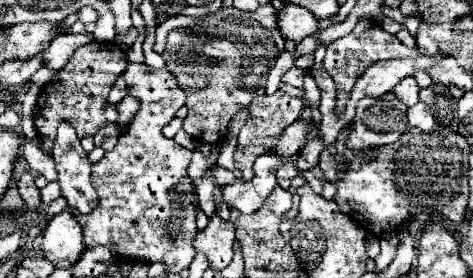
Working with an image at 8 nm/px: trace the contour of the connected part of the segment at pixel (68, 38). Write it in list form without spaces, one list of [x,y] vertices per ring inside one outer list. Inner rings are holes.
[[[70,33],[70,35],[64,35],[64,37],[56,37],[52,47],[48,47],[48,51],[44,51],[44,55],[42,55],[44,67],[60,71],[72,55],[72,47],[80,47],[84,43],[90,43],[92,39],[94,37],[86,35],[86,33]]]

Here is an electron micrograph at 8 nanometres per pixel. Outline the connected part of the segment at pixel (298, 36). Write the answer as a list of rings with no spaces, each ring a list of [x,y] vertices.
[[[284,1],[284,7],[276,11],[276,21],[280,35],[286,41],[294,43],[300,43],[304,37],[314,35],[318,31],[318,19],[312,15],[312,11],[288,1]]]

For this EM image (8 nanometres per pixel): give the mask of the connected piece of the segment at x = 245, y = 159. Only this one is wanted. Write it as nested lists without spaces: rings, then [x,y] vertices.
[[[276,91],[272,95],[258,95],[258,97],[252,99],[252,103],[248,105],[250,115],[246,119],[246,125],[240,129],[238,147],[236,147],[236,153],[234,153],[236,169],[240,171],[240,177],[244,181],[250,181],[254,177],[253,165],[256,157],[268,153],[276,145],[276,139],[282,135],[284,127],[292,125],[300,117],[302,109],[304,109],[304,99],[290,97],[284,91]]]

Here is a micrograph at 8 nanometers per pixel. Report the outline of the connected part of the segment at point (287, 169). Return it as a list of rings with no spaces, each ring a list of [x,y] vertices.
[[[284,163],[284,165],[278,169],[278,173],[276,173],[278,185],[280,185],[282,189],[290,189],[290,181],[292,181],[294,177],[298,177],[298,175],[300,175],[300,173],[298,173],[298,169],[296,169],[294,163]]]

